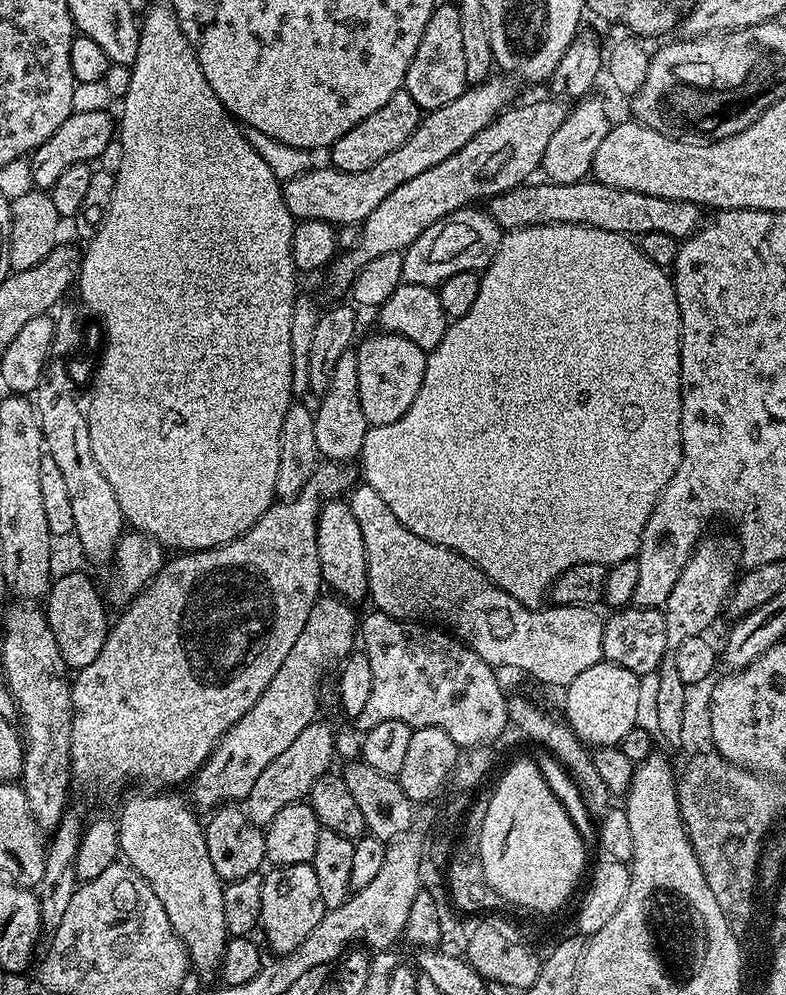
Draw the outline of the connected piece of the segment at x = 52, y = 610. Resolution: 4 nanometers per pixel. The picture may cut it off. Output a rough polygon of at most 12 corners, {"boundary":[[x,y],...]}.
{"boundary":[[86,573],[53,579],[42,611],[69,670],[98,658],[110,627]]}

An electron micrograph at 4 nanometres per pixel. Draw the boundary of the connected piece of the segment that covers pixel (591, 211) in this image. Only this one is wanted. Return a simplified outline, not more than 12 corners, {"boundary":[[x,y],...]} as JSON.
{"boundary":[[580,179],[487,201],[501,230],[588,224],[679,242],[701,205]]}

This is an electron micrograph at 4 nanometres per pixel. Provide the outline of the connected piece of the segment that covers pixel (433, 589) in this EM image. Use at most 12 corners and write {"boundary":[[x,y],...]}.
{"boundary":[[374,486],[347,497],[368,596],[491,668],[567,689],[604,660],[592,608],[527,608],[418,538]]}

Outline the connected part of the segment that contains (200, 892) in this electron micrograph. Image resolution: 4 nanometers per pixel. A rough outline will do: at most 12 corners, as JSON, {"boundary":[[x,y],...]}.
{"boundary":[[132,796],[120,851],[158,894],[191,967],[230,937],[204,824],[180,796]]}

